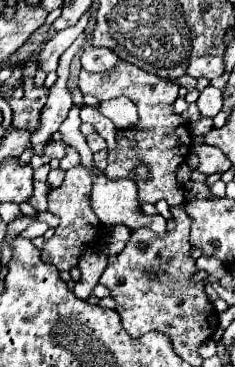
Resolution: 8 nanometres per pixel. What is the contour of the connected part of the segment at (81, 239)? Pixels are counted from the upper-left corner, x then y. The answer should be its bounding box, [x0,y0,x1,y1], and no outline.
[41,165,101,271]

